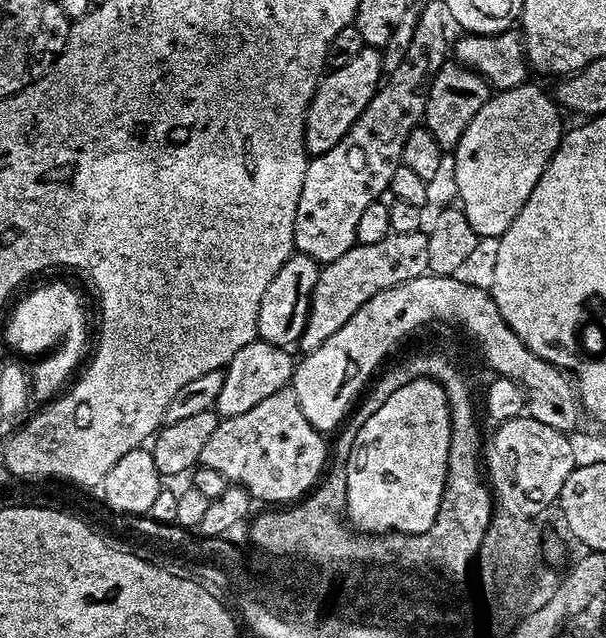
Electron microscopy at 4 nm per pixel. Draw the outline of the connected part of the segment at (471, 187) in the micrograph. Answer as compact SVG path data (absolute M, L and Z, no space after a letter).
M532 83L502 89L490 96L479 115L471 119L451 158L460 208L464 209L478 238L500 239L515 215L527 203L535 183L561 142L561 113L556 100Z

